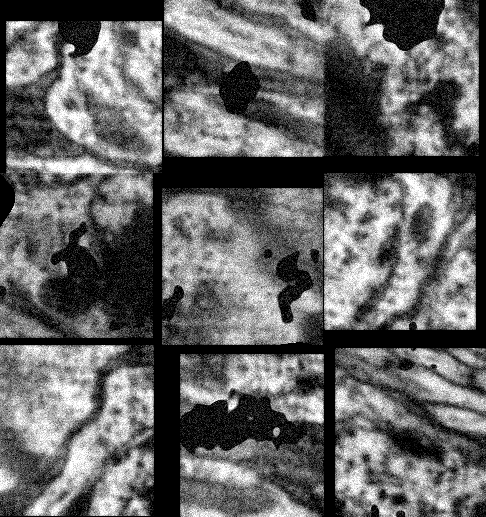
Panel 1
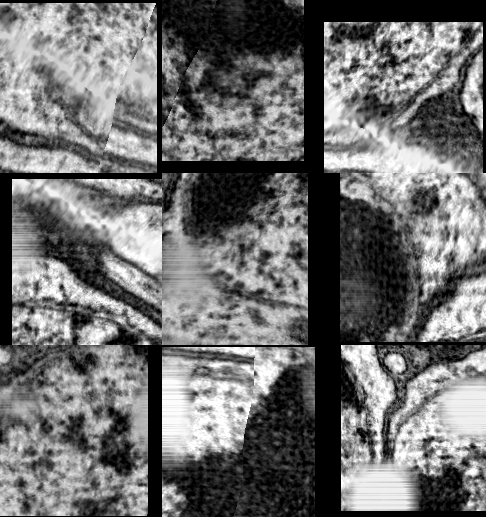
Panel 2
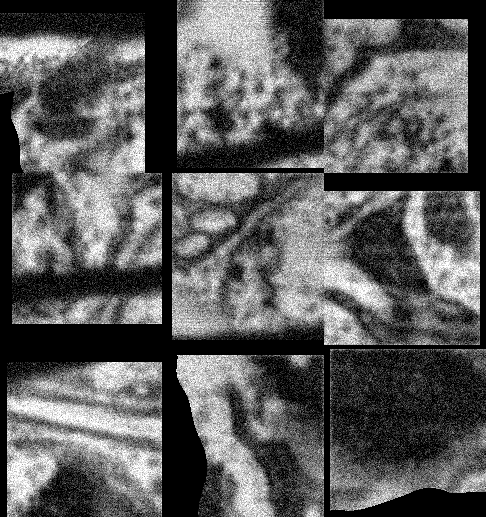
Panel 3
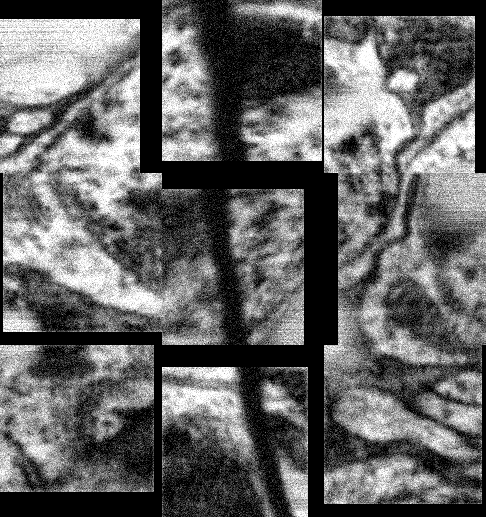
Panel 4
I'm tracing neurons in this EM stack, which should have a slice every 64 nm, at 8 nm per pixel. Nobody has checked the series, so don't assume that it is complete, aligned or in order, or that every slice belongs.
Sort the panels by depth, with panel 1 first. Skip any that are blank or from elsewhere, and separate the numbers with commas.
1, 4, 3, 2

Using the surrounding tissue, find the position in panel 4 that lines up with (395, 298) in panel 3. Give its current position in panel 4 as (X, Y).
(329, 368)

